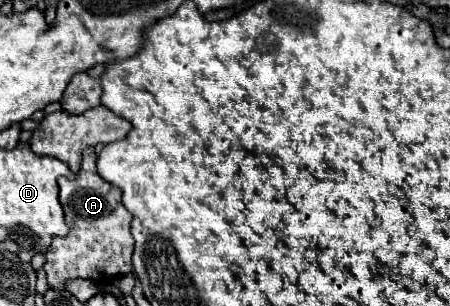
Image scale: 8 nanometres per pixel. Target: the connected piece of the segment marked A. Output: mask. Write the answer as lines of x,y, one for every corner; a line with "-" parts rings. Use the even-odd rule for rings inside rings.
92,148
84,150
84,158
82,158
82,168
74,178
60,178
58,180
60,186
60,202
64,206
64,214
66,214
66,224
70,226
70,234
64,238
54,238
50,252
46,254
46,264
44,264
44,272
48,278
50,288
54,290
64,290
68,280
74,278
88,278
88,280
114,280
114,278
122,278
126,274
132,272
132,252
134,252
134,238
130,234
130,222
132,222
132,214
124,208
122,204
122,192
120,188
110,186
106,180
102,180
96,172
96,154

